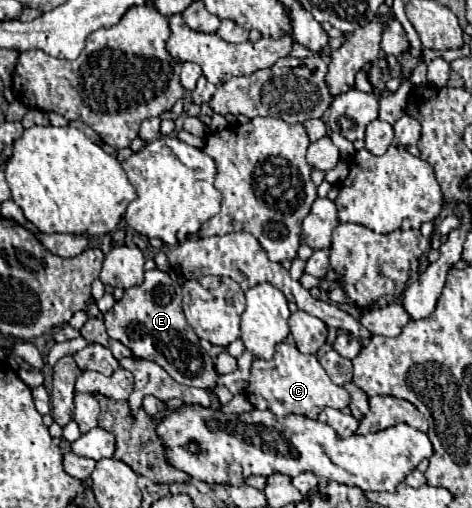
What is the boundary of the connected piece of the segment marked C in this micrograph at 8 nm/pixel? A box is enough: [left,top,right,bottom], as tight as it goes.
[246,342,350,418]

